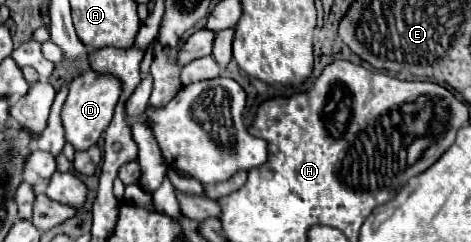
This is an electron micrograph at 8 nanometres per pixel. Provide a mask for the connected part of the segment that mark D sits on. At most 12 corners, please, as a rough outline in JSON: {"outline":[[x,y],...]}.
{"outline":[[87,70],[71,82],[61,118],[75,150],[113,118],[121,82]]}

